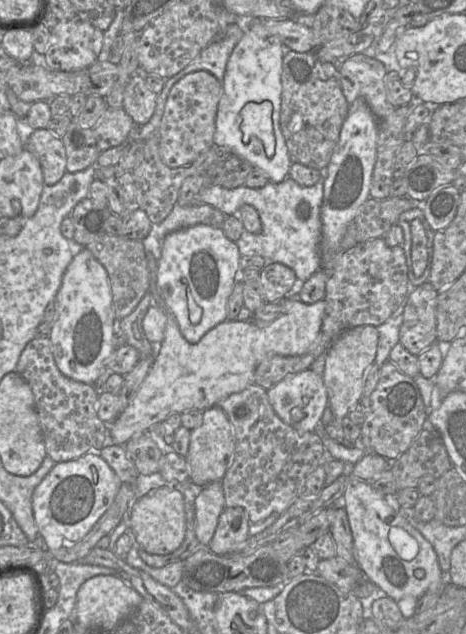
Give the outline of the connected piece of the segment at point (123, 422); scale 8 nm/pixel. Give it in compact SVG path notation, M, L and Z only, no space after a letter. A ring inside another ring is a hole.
M298 289L292 297L288 311L266 326L258 326L253 320L229 320L220 323L207 332L197 344L190 344L181 334L176 319L167 316L165 338L156 346L152 366L128 407L112 422L107 424L109 441L124 446L130 439L148 432L155 424L162 423L173 414L182 414L191 410L205 411L217 406L233 393L246 389L253 383L257 366L271 355L299 356L308 353L318 339L323 323L325 299L313 304L305 304L298 298Z

